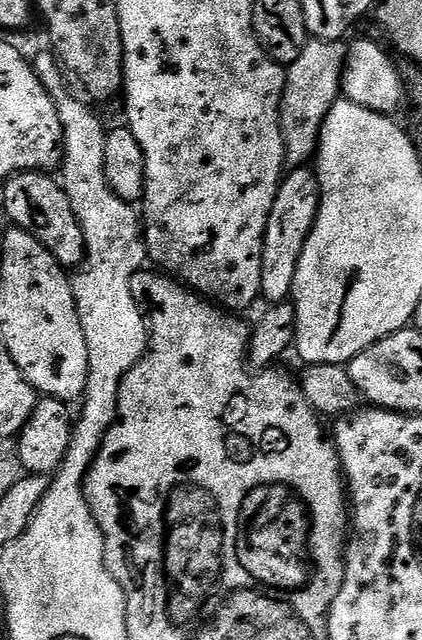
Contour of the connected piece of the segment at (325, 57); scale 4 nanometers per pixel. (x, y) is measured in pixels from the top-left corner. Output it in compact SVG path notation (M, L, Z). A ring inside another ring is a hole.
M310 38L303 53L299 53L299 61L288 64L285 92L281 98L281 132L285 142L285 162L290 168L304 168L316 156L321 127L343 95L341 74L345 71L346 54L344 42Z

